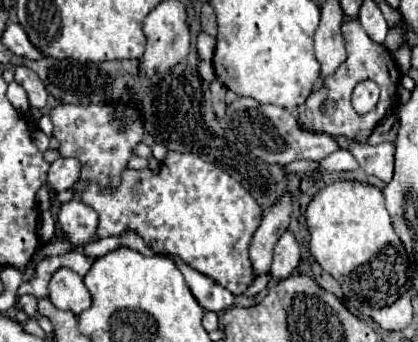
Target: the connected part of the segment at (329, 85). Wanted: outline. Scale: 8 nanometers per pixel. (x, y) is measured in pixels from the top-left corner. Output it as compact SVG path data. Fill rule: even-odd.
M357 18L343 22L341 34L347 44L347 60L337 68L335 74L331 74L323 82L323 86L319 86L307 98L307 102L303 106L299 106L299 122L307 130L313 130L313 132L323 132L323 134L333 134L333 136L343 134L343 136L351 136L353 140L365 142L369 138L369 134L373 132L373 128L387 116L387 112L391 112L395 108L395 104L399 106L399 100L395 100L395 96L397 96L397 88L401 82L401 72L399 72L391 52L383 44L373 42L365 34L365 30ZM363 80L373 80L381 88L381 98L371 112L359 116L351 106L351 92Z

